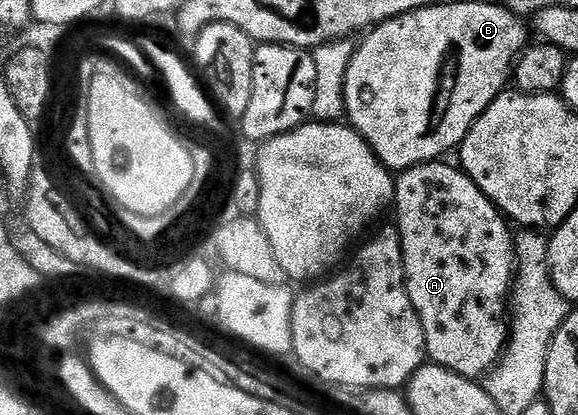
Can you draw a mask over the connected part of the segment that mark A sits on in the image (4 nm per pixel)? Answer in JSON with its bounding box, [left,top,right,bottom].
[392,162,516,378]

